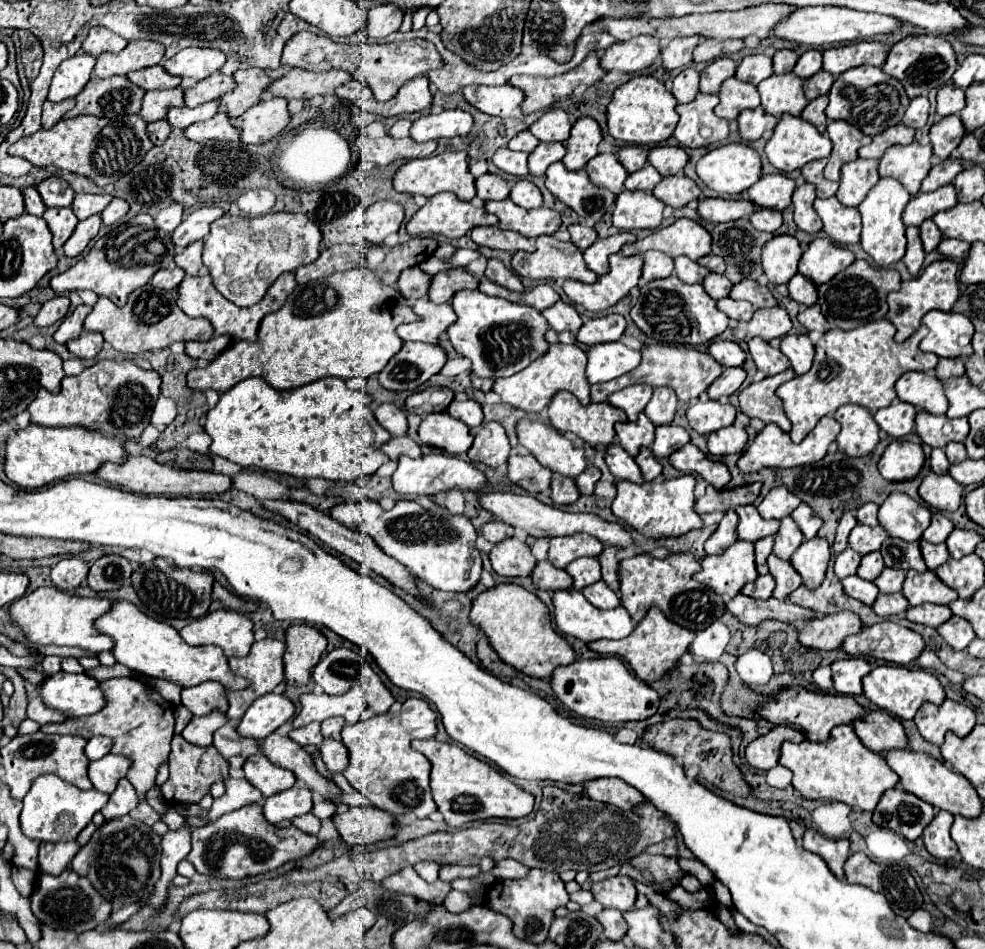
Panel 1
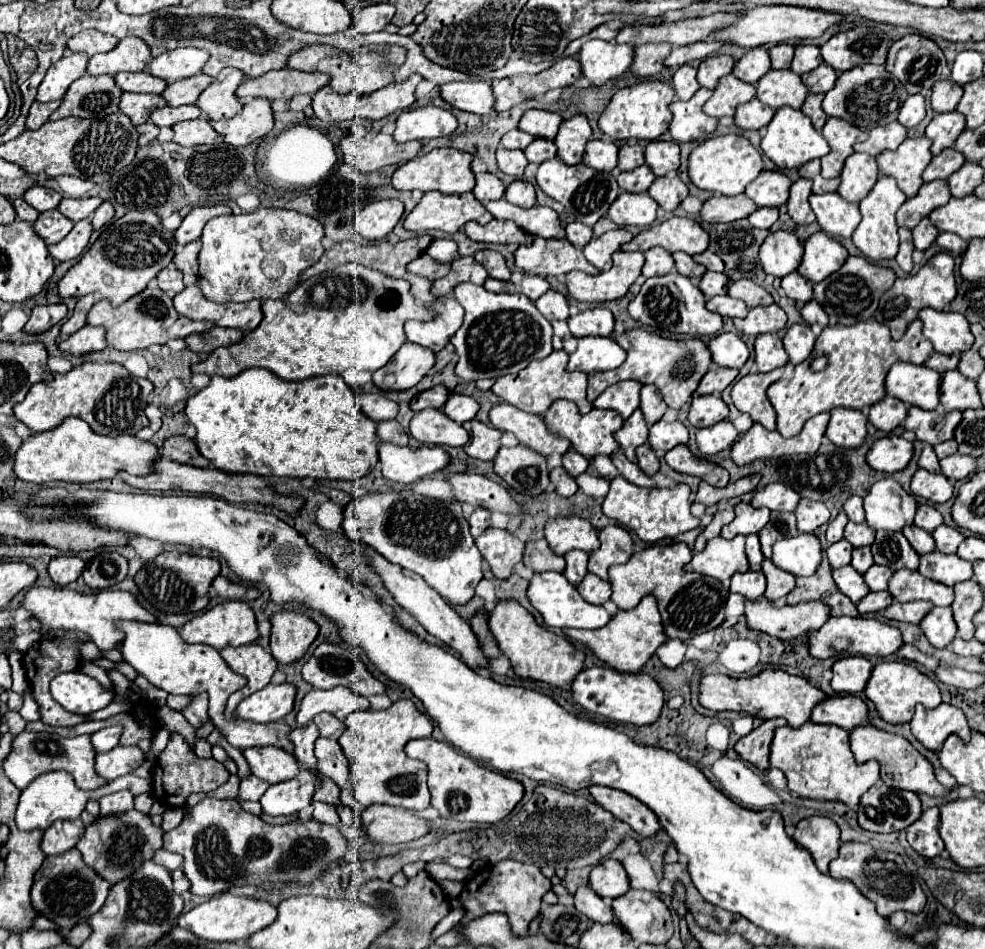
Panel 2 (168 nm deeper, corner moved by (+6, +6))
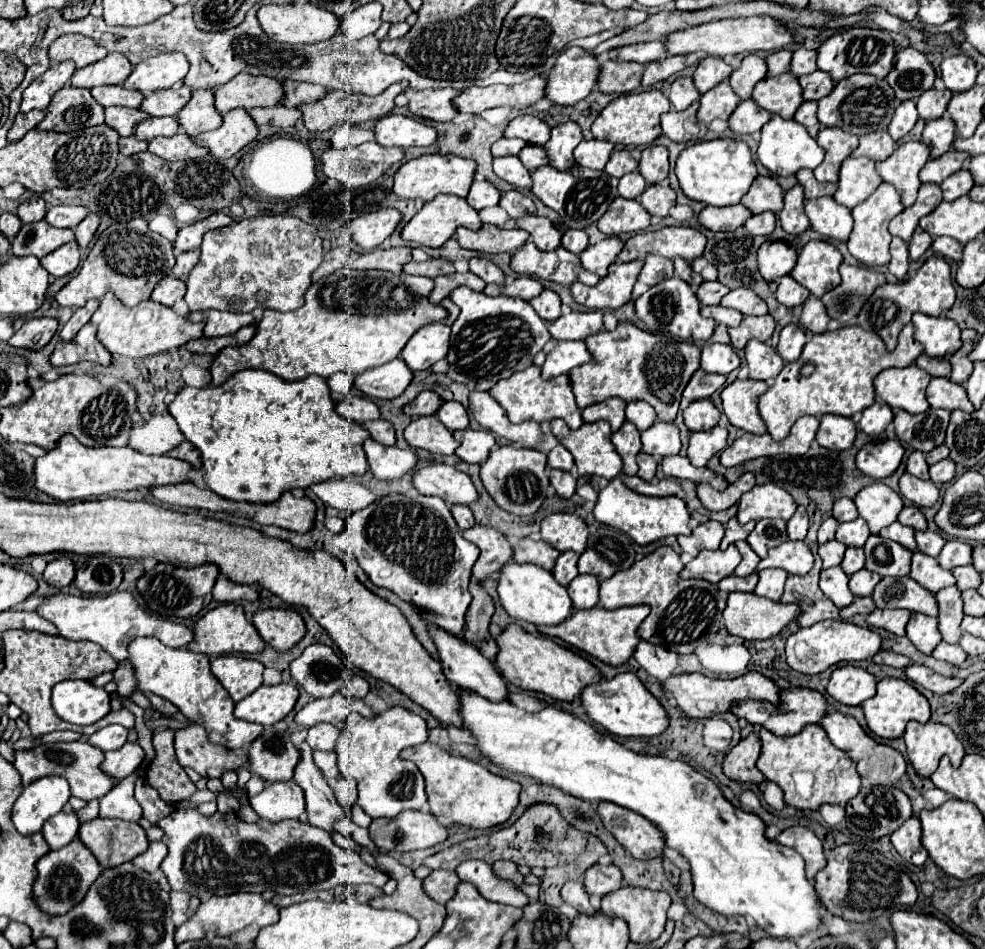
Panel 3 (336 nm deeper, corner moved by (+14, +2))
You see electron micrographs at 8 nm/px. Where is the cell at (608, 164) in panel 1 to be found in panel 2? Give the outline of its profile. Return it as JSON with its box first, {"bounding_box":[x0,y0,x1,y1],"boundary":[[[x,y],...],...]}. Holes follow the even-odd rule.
{"bounding_box":[584,140,616,172],"boundary":[[[590,140],[586,144],[586,152],[584,152],[584,164],[600,170],[600,172],[612,172],[616,168],[616,144],[614,142],[604,142],[604,140]]]}

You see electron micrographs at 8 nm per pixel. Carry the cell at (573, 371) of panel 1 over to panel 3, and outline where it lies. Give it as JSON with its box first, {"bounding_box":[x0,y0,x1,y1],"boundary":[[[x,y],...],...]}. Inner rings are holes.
{"bounding_box":[490,366,582,430],"boundary":[[[530,366],[522,372],[516,372],[514,376],[500,380],[492,390],[490,396],[506,410],[510,422],[518,424],[524,420],[534,420],[534,422],[550,422],[554,418],[562,418],[570,430],[578,430],[582,426],[582,416],[580,416],[580,408],[574,402],[574,394],[572,394],[572,386],[566,374],[556,376],[554,380],[542,380],[540,376],[540,368]]]}

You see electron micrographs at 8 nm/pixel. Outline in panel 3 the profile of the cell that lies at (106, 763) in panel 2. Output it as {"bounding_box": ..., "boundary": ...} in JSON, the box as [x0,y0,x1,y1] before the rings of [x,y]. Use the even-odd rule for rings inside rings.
{"bounding_box":[102,742,144,780],"boundary":[[[126,742],[122,748],[114,752],[106,752],[106,760],[102,762],[102,770],[116,780],[122,780],[130,776],[140,762],[144,760],[144,750],[140,748],[138,742]]]}

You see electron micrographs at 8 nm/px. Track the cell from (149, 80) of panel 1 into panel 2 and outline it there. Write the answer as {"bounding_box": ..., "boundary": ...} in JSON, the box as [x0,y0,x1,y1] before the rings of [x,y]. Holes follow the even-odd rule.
{"bounding_box":[116,72,166,94],"boundary":[[[118,72],[116,84],[124,92],[146,92],[146,94],[162,94],[166,90],[166,82],[150,76],[150,72]]]}

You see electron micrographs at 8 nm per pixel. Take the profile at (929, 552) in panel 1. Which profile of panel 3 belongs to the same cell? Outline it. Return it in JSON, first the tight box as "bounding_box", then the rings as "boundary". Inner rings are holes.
{"bounding_box":[880,522,916,552],"boundary":[[[892,522],[890,526],[886,526],[882,532],[880,532],[882,538],[890,538],[902,546],[906,546],[908,550],[916,552],[916,540],[914,540],[914,530],[908,528],[908,526],[902,526],[900,522]]]}

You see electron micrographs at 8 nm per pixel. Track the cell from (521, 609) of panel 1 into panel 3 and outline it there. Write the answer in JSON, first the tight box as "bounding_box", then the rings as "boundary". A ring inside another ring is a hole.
{"bounding_box":[496,624,602,702],"boundary":[[[516,624],[508,626],[498,636],[496,664],[498,664],[500,672],[502,672],[502,676],[510,684],[514,684],[514,686],[518,686],[522,690],[542,692],[542,694],[546,694],[546,696],[550,696],[554,700],[560,700],[560,702],[574,702],[576,698],[580,698],[582,688],[602,682],[600,670],[594,668],[588,660],[584,660],[582,656],[574,654],[568,648],[558,646],[550,638],[532,636],[532,634],[524,632]]]}

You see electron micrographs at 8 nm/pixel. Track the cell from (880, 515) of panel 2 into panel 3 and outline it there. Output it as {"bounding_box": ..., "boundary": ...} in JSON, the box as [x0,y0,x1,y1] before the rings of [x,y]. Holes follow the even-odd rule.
{"bounding_box":[854,482,902,534],"boundary":[[[874,482],[870,486],[864,486],[856,494],[854,504],[858,508],[860,518],[868,522],[872,534],[878,534],[882,528],[890,526],[902,510],[900,494],[888,488],[884,482]]]}

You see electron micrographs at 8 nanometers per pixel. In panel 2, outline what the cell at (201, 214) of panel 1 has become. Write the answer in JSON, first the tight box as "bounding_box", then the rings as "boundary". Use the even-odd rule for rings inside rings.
{"bounding_box":[174,204,232,246],"boundary":[[[216,204],[216,206],[196,206],[196,208],[192,208],[186,214],[186,218],[182,220],[180,228],[174,232],[176,244],[184,246],[188,242],[198,240],[200,234],[202,234],[204,224],[210,218],[216,218],[216,216],[222,216],[222,214],[232,214],[232,210],[228,206],[224,206],[224,204]]]}

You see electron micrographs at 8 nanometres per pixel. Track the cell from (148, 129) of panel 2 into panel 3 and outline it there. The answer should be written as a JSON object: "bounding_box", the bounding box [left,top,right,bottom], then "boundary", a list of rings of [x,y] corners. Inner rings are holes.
{"bounding_box":[118,136,148,156],"boundary":[[[130,136],[130,138],[120,138],[118,146],[120,146],[120,154],[130,156],[130,154],[138,154],[138,152],[146,150],[148,144],[144,140],[136,140],[134,136]]]}

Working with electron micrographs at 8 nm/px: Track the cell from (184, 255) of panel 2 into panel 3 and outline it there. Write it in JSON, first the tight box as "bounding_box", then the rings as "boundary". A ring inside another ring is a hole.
{"bounding_box":[172,250,200,280],"boundary":[[[190,250],[190,252],[182,252],[178,258],[176,258],[176,266],[172,268],[172,274],[180,280],[188,280],[188,274],[190,270],[198,264],[200,260],[200,250]]]}

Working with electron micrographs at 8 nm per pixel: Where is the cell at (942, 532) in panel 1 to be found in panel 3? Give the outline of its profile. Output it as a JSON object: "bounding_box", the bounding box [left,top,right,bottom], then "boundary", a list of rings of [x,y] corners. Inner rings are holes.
{"bounding_box":[898,506,926,530],"boundary":[[[904,506],[902,512],[898,514],[898,522],[914,530],[926,530],[926,518],[916,506]]]}

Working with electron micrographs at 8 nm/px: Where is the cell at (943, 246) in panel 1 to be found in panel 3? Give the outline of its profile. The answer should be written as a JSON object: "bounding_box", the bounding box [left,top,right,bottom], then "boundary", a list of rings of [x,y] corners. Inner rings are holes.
{"bounding_box":[932,238,962,262],"boundary":[[[936,238],[932,248],[942,258],[950,258],[954,262],[958,262],[962,258],[962,244],[954,238]]]}

